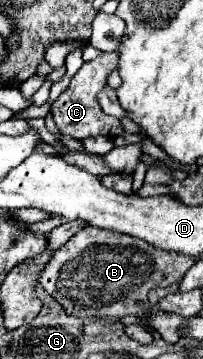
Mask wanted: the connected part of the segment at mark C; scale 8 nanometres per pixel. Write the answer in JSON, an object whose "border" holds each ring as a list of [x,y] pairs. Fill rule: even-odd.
{"border":[[[104,52],[94,60],[88,60],[82,64],[82,68],[74,74],[70,86],[58,96],[58,100],[52,104],[52,116],[54,122],[58,126],[58,130],[66,136],[72,136],[76,140],[84,140],[88,136],[118,136],[122,134],[122,126],[120,120],[108,116],[102,112],[100,104],[98,104],[98,92],[106,86],[106,78],[112,74],[112,70],[118,68],[118,52]]]}

